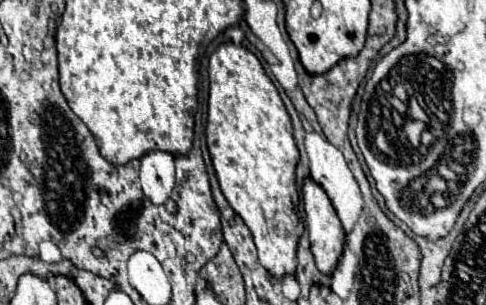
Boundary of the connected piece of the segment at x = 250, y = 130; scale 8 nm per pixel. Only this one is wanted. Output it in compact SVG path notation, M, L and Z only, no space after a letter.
M233 42L221 44L209 60L209 110L207 110L207 148L211 154L211 162L221 186L223 196L231 204L231 208L243 218L249 226L259 262L277 278L287 272L295 272L297 266L297 242L301 236L301 224L293 206L293 192L297 192L295 184L295 166L299 160L299 152L293 140L291 118L281 102L281 96L275 84L265 74L261 62L253 52L243 46L235 46Z

